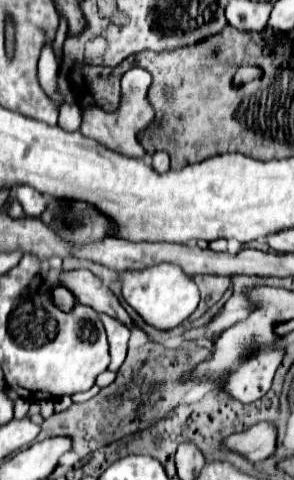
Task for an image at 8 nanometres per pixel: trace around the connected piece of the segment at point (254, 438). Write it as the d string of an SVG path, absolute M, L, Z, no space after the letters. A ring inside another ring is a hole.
M260 422L246 432L228 436L222 446L244 456L250 462L262 462L276 450L276 430L268 422Z

